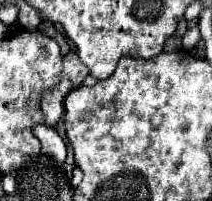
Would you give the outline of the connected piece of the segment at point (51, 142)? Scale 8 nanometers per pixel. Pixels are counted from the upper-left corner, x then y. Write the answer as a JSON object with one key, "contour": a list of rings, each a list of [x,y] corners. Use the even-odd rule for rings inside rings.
{"contour":[[[43,123],[33,125],[33,135],[41,141],[41,151],[63,165],[67,157],[67,149],[65,149],[65,141],[61,139],[61,135]]]}

